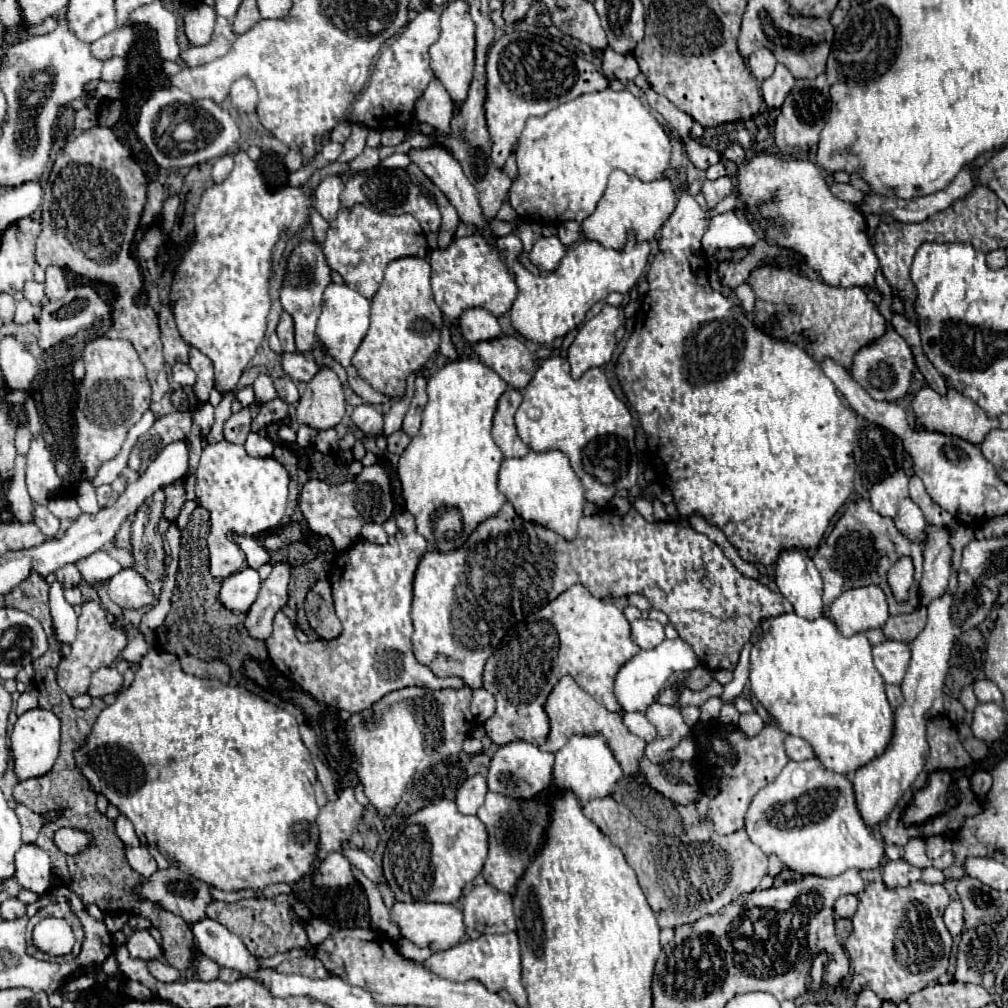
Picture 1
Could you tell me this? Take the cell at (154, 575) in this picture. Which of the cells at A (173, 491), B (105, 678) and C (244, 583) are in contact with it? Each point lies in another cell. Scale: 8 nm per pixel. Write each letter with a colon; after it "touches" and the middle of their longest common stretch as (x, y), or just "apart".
A: touches (164, 504)
B: apart
C: apart

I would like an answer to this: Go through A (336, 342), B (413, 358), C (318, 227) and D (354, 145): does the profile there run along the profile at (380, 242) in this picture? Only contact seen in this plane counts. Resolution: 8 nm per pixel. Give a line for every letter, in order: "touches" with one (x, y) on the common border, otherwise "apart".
A: touches (356, 290)
B: touches (392, 261)
C: touches (326, 233)
D: apart

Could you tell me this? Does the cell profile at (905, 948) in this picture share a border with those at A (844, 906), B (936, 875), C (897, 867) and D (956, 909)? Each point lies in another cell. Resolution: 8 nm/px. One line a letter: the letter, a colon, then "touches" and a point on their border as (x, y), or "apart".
A: touches (856, 908)
B: touches (931, 883)
C: touches (897, 886)
D: touches (944, 922)

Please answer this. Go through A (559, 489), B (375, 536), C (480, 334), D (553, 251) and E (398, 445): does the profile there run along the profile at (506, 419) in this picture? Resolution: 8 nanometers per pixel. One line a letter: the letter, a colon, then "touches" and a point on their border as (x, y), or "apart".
A: touches (517, 457)
B: apart
C: apart
D: apart
E: apart

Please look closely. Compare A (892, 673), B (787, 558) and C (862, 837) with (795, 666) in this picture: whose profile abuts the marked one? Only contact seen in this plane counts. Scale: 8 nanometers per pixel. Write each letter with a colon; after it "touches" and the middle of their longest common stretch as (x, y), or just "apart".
A: touches (875, 667)
B: touches (807, 617)
C: touches (831, 769)

